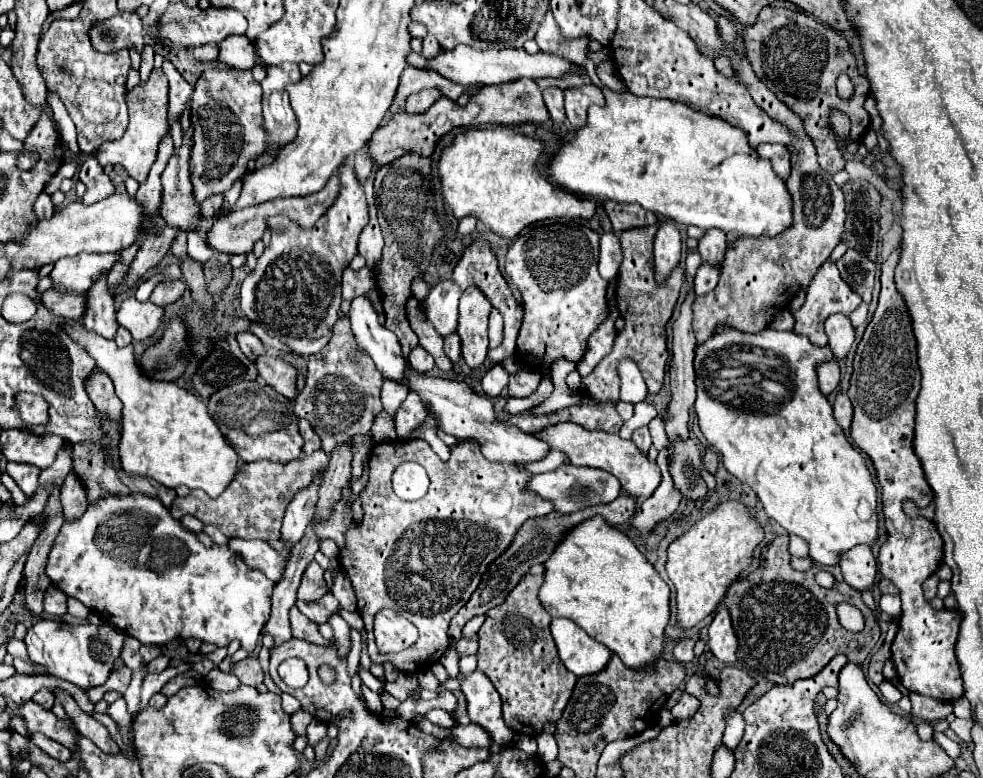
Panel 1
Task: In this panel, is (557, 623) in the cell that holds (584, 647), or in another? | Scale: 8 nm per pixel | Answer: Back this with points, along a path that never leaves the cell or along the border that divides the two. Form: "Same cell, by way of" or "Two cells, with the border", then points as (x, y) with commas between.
Same cell, by way of (583, 651)

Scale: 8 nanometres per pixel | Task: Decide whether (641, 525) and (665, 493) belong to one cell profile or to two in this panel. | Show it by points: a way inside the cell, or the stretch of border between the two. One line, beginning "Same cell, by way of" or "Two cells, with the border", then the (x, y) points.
Same cell, by way of (644, 522)

